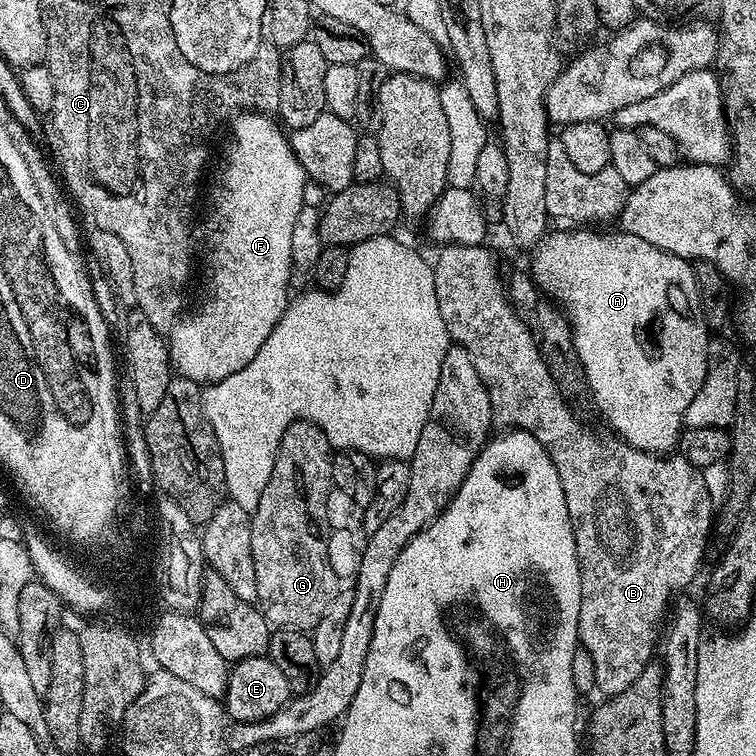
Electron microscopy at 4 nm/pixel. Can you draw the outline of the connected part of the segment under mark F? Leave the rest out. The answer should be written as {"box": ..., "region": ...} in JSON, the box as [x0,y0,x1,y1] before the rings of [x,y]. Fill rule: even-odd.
{"box":[166,116,306,386],"region":[[[245,116],[244,120],[240,120],[238,125],[234,127],[237,130],[237,147],[233,153],[233,160],[229,165],[226,180],[221,184],[220,189],[215,192],[215,205],[208,208],[204,217],[204,244],[202,250],[208,255],[208,272],[212,272],[212,300],[216,300],[216,312],[203,312],[197,314],[193,320],[187,318],[181,319],[172,327],[172,331],[167,333],[166,343],[168,345],[168,359],[172,362],[172,367],[179,375],[192,379],[194,383],[201,386],[217,384],[222,378],[230,378],[230,374],[234,374],[238,370],[242,370],[242,366],[246,366],[250,362],[254,362],[254,354],[258,354],[258,350],[262,350],[262,346],[266,342],[266,338],[270,338],[270,334],[274,330],[274,326],[284,313],[285,308],[290,303],[290,295],[288,296],[288,279],[294,273],[294,265],[292,263],[292,255],[290,254],[290,230],[294,230],[294,218],[298,218],[298,210],[305,207],[303,202],[303,190],[306,183],[306,175],[304,168],[299,164],[299,160],[292,147],[289,144],[289,137],[280,138],[280,134],[276,132],[274,122],[262,119],[256,119],[255,116]]]}

